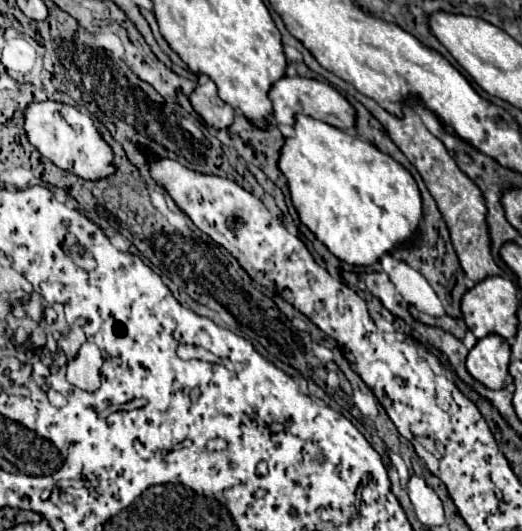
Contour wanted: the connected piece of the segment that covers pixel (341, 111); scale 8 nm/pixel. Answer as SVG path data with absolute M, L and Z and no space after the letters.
M301 76L295 78L281 78L277 84L273 84L273 88L269 90L269 98L273 102L273 119L272 122L277 124L284 137L293 137L295 126L295 116L297 114L307 114L311 118L323 120L339 130L355 130L357 124L357 110L349 104L347 98L343 98L333 86L329 86L327 82L319 82L319 80L307 80Z

